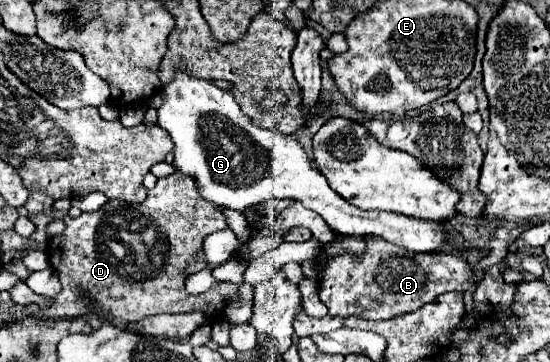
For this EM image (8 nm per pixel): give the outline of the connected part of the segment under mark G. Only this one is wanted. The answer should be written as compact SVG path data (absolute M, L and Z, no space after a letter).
M184 70L176 72L176 78L166 84L164 88L164 102L158 108L158 126L168 130L174 142L174 166L178 172L192 176L196 182L196 188L202 198L208 202L216 202L216 206L232 208L232 210L244 210L248 206L266 202L266 200L300 200L308 210L318 212L330 230L338 236L378 236L384 238L396 246L404 246L406 250L412 252L422 252L422 254L434 254L434 252L446 252L450 250L446 230L442 228L440 222L428 222L428 220L418 220L410 216L402 216L396 212L384 212L384 210L360 210L346 202L342 196L338 196L326 182L326 178L312 166L308 160L302 144L286 134L268 130L268 128L256 128L250 118L242 114L238 108L234 96L228 90L216 88L214 84L194 78L186 74Z

